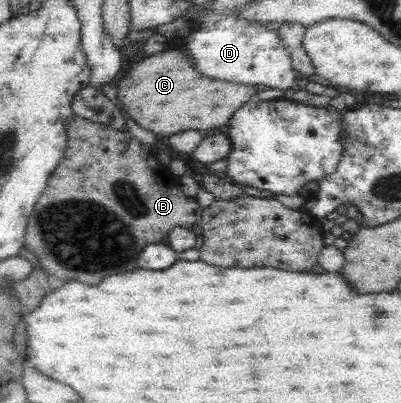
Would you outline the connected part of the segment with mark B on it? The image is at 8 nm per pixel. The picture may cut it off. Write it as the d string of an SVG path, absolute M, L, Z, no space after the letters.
M72 115L66 119L64 128L67 134L67 143L62 153L62 159L59 161L55 171L47 176L46 186L43 188L42 194L37 198L34 210L26 223L26 233L24 237L24 246L37 257L40 267L48 274L61 279L64 282L68 279L83 281L83 283L99 283L105 275L113 275L113 273L123 273L123 271L133 271L137 269L137 257L139 253L149 244L159 243L167 236L175 227L191 228L201 221L204 207L199 205L196 198L185 196L178 188L176 178L171 175L153 175L153 155L149 149L141 147L135 139L129 137L128 131L119 131L118 128L107 127L101 123L93 123L87 119L83 119Z

